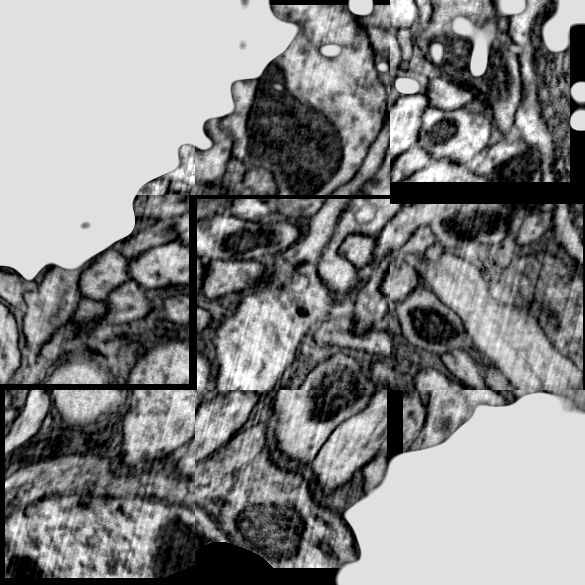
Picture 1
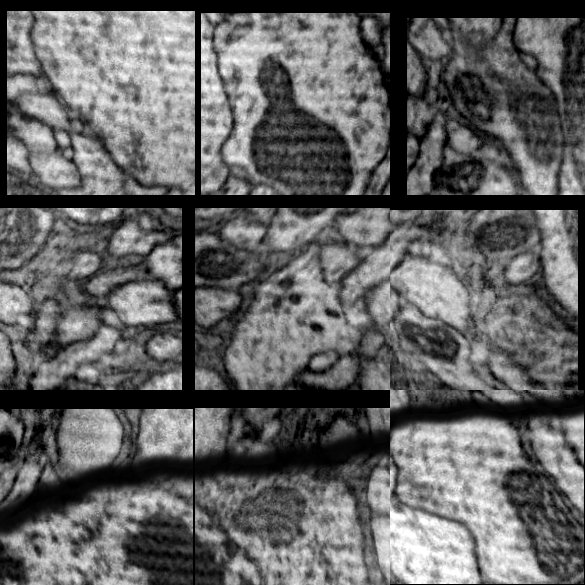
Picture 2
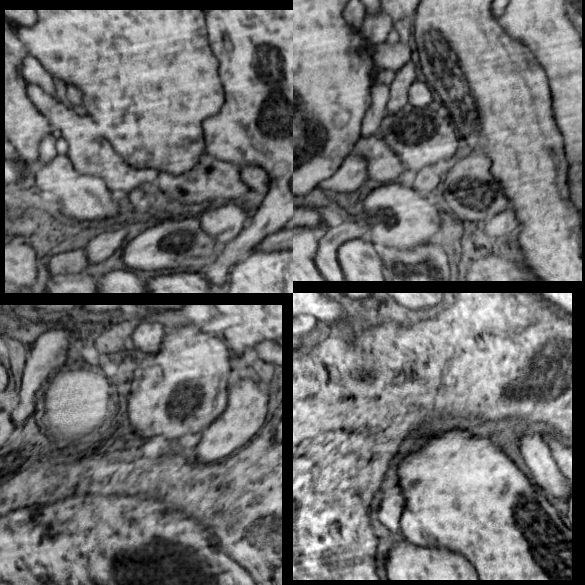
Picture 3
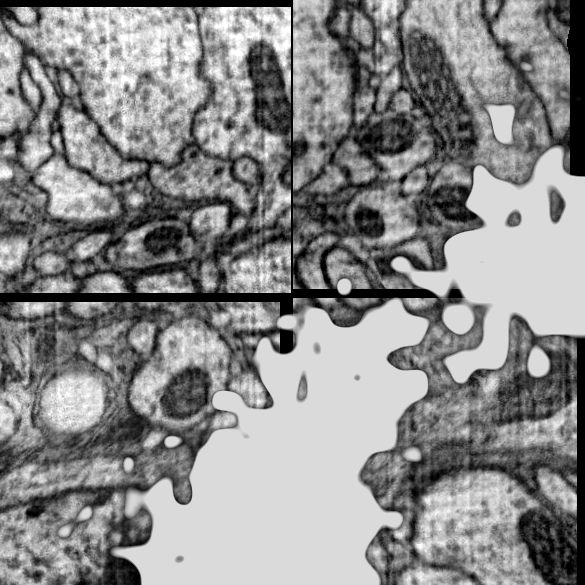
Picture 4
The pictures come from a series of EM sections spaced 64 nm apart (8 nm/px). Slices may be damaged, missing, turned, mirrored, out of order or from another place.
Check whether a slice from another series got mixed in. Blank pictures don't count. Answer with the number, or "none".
none

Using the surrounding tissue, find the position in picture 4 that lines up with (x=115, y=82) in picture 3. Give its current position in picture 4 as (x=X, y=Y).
(x=109, y=79)

